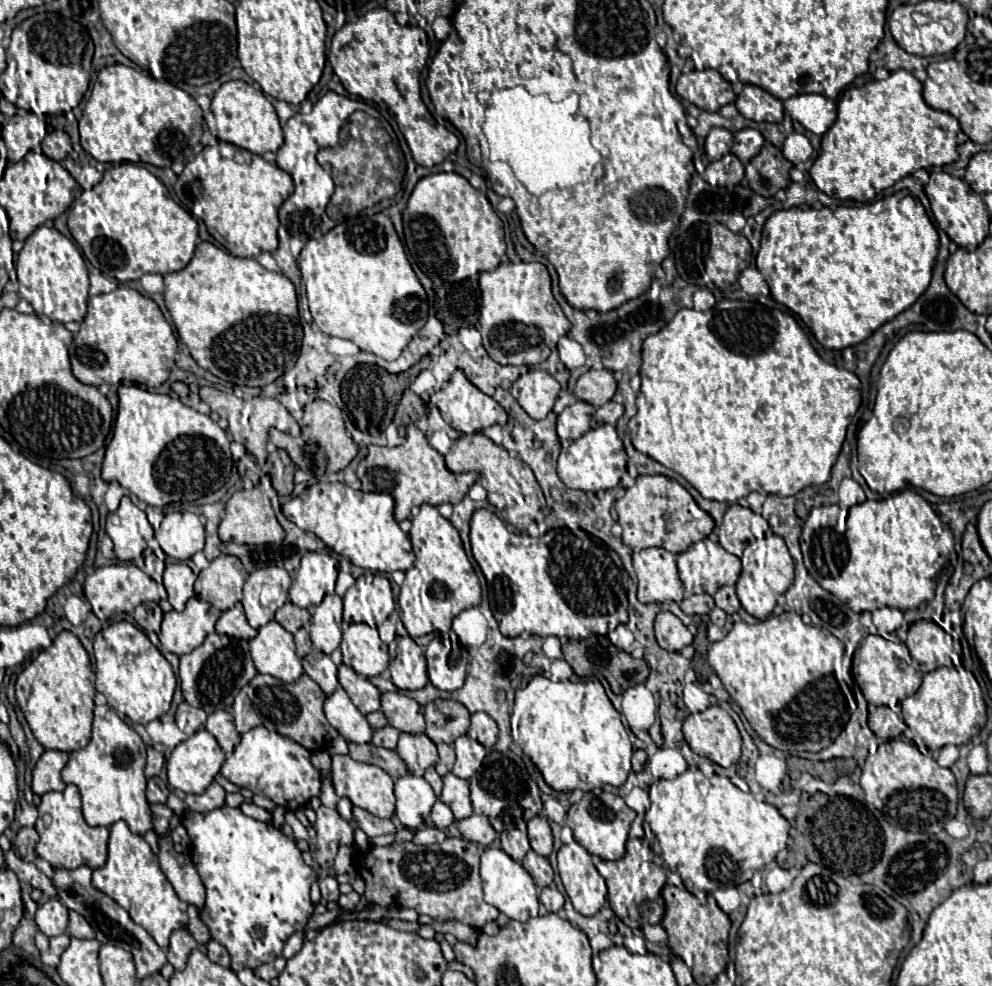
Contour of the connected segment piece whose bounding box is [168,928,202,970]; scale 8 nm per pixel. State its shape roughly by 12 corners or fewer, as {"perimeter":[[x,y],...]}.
{"perimeter":[[186,928],[170,936],[168,962],[182,970],[188,954],[202,946]]}

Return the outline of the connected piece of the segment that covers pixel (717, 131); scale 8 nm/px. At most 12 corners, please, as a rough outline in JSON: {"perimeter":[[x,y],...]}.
{"perimeter":[[712,128],[706,136],[706,154],[720,160],[730,152],[734,134]]}

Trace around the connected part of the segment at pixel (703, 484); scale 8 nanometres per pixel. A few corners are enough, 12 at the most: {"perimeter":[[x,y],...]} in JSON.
{"perimeter":[[680,308],[638,452],[704,498],[830,480],[860,406],[792,314]]}

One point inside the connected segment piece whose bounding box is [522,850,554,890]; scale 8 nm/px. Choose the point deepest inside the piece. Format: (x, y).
(539, 868)

